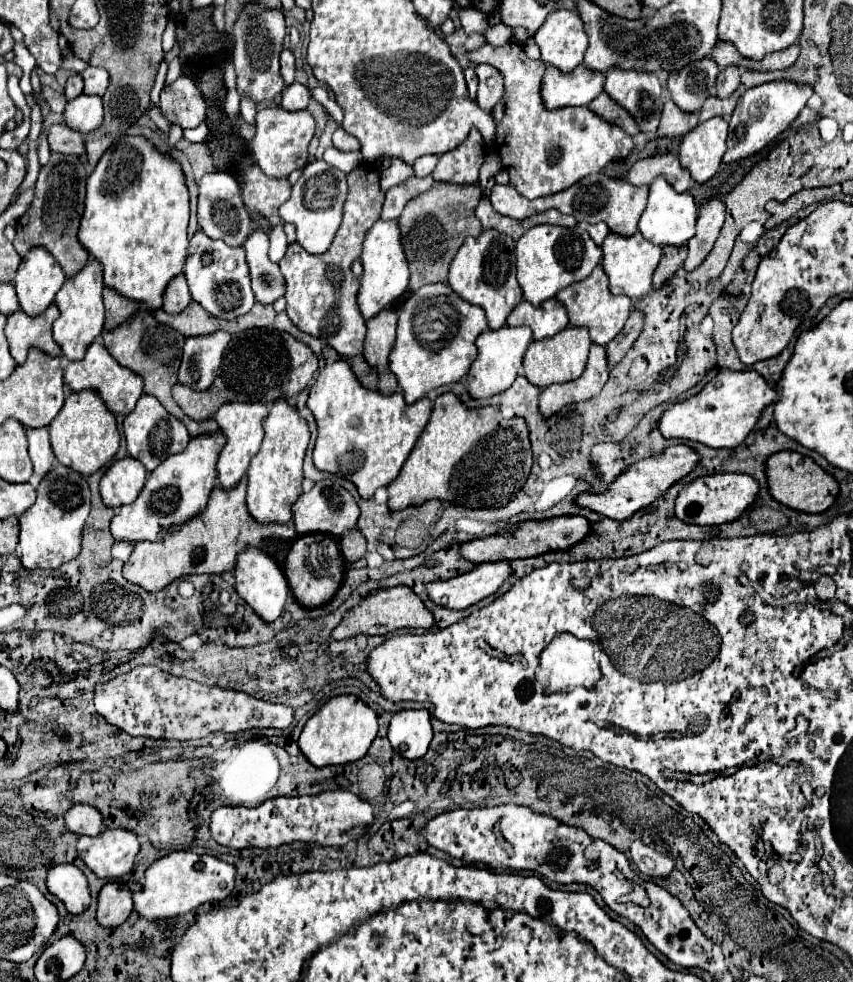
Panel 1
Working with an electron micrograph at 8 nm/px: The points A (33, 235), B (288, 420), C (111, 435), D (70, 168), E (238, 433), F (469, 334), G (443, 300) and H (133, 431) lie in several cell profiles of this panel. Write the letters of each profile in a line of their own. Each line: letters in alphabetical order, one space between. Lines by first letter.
A D
B
C
E
F G
H

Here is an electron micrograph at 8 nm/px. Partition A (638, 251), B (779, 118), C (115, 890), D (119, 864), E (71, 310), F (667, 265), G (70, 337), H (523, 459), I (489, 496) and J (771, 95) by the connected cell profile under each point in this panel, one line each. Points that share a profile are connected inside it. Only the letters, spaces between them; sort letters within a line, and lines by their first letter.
A
B J
C
D
E G
F
H I

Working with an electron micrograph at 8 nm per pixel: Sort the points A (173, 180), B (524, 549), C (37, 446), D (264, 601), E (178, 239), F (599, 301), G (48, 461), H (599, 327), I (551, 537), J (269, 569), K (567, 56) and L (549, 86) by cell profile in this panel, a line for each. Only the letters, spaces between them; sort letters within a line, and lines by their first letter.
A E
B I
C G
D J
F H
K
L

